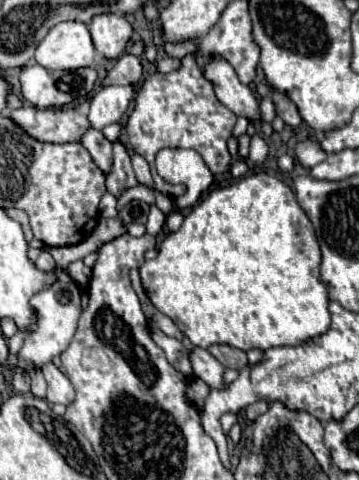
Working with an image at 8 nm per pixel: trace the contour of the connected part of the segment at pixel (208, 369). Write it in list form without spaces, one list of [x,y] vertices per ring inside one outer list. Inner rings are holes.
[[[185,340],[185,346],[191,350],[191,364],[193,364],[193,374],[197,378],[201,378],[209,388],[221,388],[227,386],[223,380],[223,364],[219,360],[215,360],[207,350],[193,346],[189,340]]]

